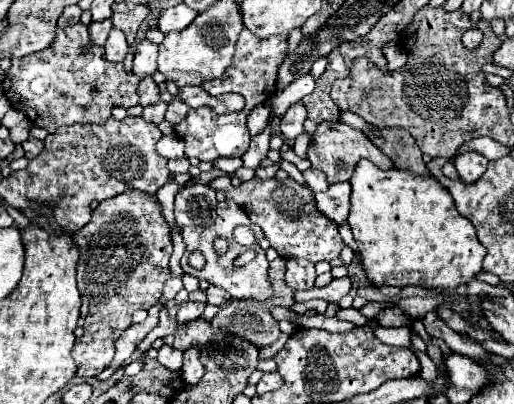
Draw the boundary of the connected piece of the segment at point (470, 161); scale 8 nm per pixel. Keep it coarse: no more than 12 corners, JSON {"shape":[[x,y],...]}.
{"shape":[[462,152],[454,158],[460,180],[476,182],[488,160],[478,152]]}

